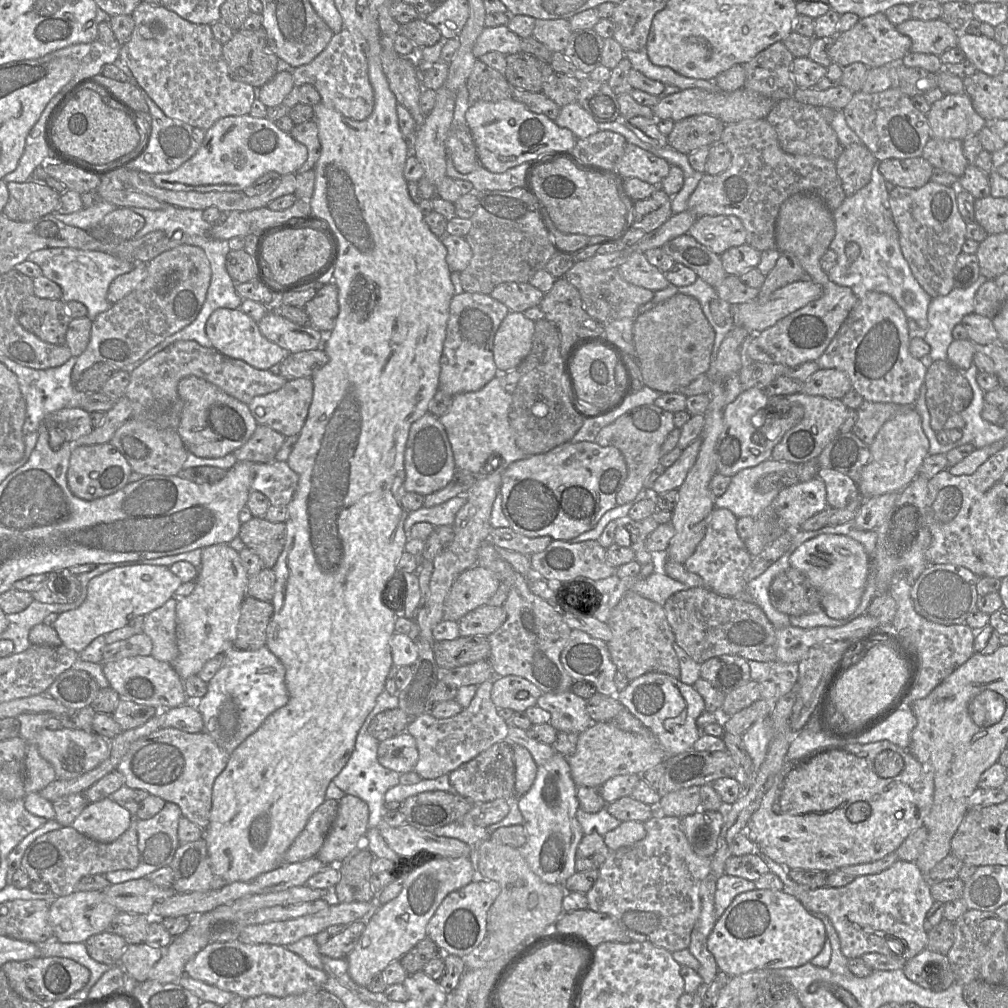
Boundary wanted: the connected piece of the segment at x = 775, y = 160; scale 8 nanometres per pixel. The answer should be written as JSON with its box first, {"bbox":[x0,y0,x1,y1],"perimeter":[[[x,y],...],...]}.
{"bbox":[687,118,846,252],"perimeter":[[[766,118],[726,124],[720,141],[729,150],[731,163],[719,174],[703,174],[688,200],[687,211],[696,217],[737,216],[746,231],[745,244],[761,252],[776,248],[776,218],[781,204],[788,197],[796,193],[814,194],[832,212],[846,198],[835,161],[822,156],[786,153],[779,145],[774,127]]]}

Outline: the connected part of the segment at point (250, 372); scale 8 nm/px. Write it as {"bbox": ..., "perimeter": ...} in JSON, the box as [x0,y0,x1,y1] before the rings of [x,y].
{"bbox":[125,340,288,430],"perimeter":[[[193,340],[176,341],[130,373],[125,397],[131,401],[133,407],[131,418],[160,429],[176,430],[182,413],[182,401],[177,387],[180,380],[188,376],[202,378],[246,405],[256,396],[279,390],[288,381],[270,370],[260,370],[242,360],[225,356],[213,347],[203,347]]]}

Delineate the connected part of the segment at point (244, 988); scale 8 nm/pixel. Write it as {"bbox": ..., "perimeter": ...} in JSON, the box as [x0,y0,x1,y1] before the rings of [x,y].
{"bbox":[184,940,327,999],"perimeter":[[[238,940],[209,943],[184,967],[184,975],[248,999],[260,995],[283,998],[324,990],[327,974],[311,967],[286,947],[274,944],[245,944]]]}

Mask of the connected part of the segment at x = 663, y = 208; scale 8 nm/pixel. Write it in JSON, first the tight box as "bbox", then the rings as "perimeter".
{"bbox":[634,188,672,232],"perimeter":[[[660,188],[644,200],[637,200],[634,229],[652,232],[665,223],[672,215],[671,198]]]}

